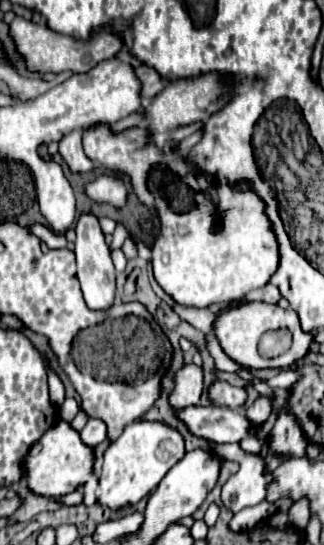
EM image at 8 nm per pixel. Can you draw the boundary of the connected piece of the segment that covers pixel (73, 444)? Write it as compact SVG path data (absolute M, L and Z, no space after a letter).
M60 420L54 428L50 428L40 438L40 442L36 442L32 446L30 454L24 460L24 466L26 466L24 480L36 494L60 498L60 496L66 496L66 494L74 492L76 488L84 486L86 480L94 472L94 464L96 464L94 448L86 446L74 428L68 422Z

